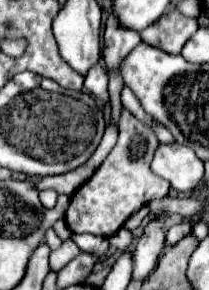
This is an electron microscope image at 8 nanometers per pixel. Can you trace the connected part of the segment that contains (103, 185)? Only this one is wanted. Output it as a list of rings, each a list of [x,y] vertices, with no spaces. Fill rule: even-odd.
[[[122,108],[118,120],[118,132],[120,132],[118,142],[106,156],[102,166],[94,172],[90,180],[84,182],[84,186],[78,188],[78,192],[72,194],[72,202],[64,218],[74,234],[96,234],[108,238],[124,226],[124,222],[132,212],[150,204],[156,198],[166,196],[170,190],[168,180],[156,176],[150,170],[152,156],[160,146],[156,134],[152,132],[152,126],[136,120],[136,116],[132,116],[126,108]]]

